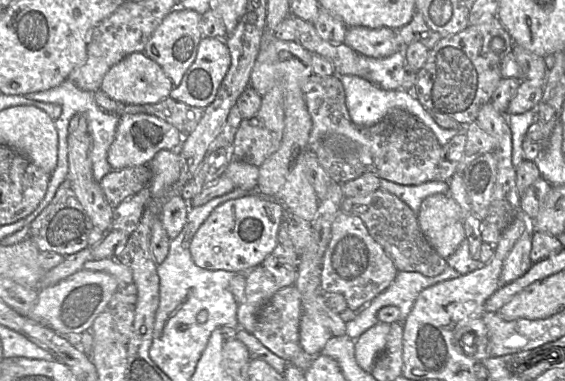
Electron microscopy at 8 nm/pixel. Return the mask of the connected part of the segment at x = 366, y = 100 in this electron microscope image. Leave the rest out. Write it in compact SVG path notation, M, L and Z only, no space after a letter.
M340 75L340 81L345 90L345 103L351 121L359 127L372 126L394 111L405 111L419 118L435 134L439 144L443 147L455 135L463 133L464 129L447 129L439 126L431 114L421 105L411 91L403 89L384 90L370 81L355 75Z

